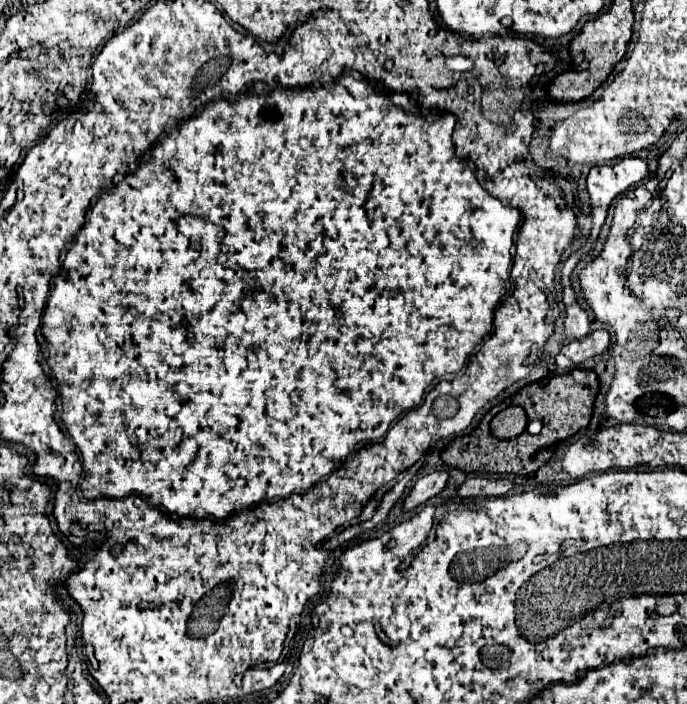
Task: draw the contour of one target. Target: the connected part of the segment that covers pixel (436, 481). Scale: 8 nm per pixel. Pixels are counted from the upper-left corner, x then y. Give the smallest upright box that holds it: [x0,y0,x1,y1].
[404,472,450,510]

